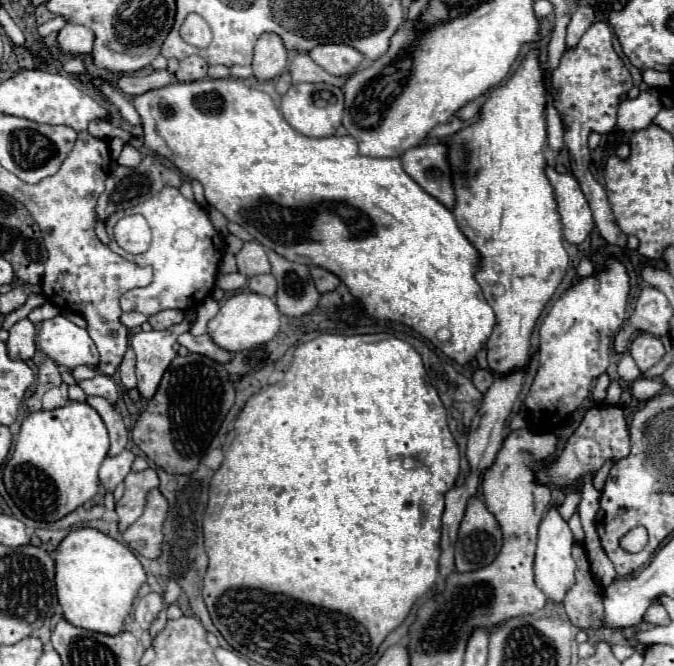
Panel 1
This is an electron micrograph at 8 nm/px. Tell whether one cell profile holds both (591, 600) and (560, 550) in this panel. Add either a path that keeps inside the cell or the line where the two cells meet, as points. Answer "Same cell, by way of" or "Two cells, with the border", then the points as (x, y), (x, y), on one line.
Two cells, with the border (563, 604), (566, 593), (575, 583), (576, 564), (572, 557), (572, 549), (575, 543)

